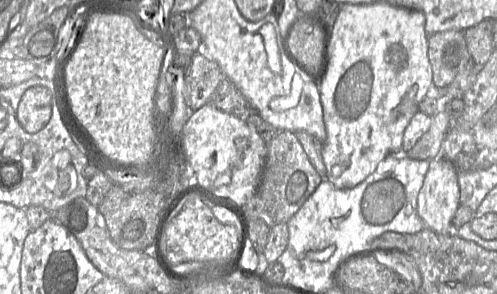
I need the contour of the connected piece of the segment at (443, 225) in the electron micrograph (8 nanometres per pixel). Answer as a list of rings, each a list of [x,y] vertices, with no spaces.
[[[441,156],[430,160],[417,198],[417,212],[425,228],[441,234],[455,233],[452,220],[459,206],[460,188],[454,164]]]

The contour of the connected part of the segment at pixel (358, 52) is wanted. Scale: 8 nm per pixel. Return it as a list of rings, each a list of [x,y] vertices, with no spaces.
[[[386,2],[342,4],[331,28],[330,65],[319,86],[326,128],[322,157],[328,180],[338,189],[352,189],[363,182],[392,152],[403,151],[403,135],[419,104],[433,84],[428,58],[429,35],[421,11],[406,9]]]

